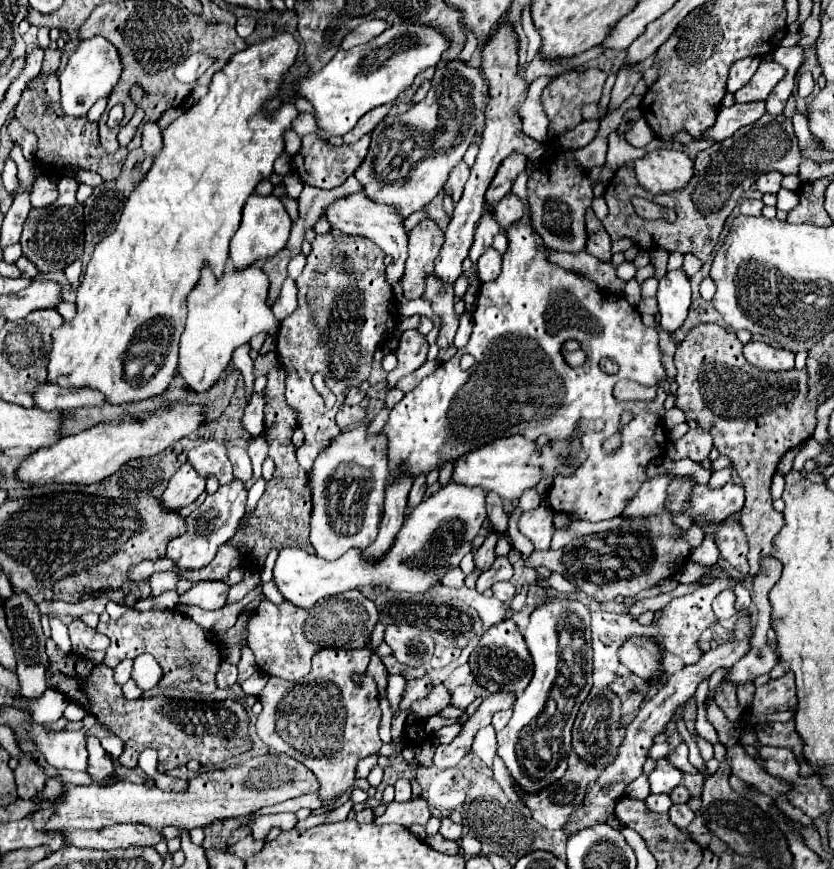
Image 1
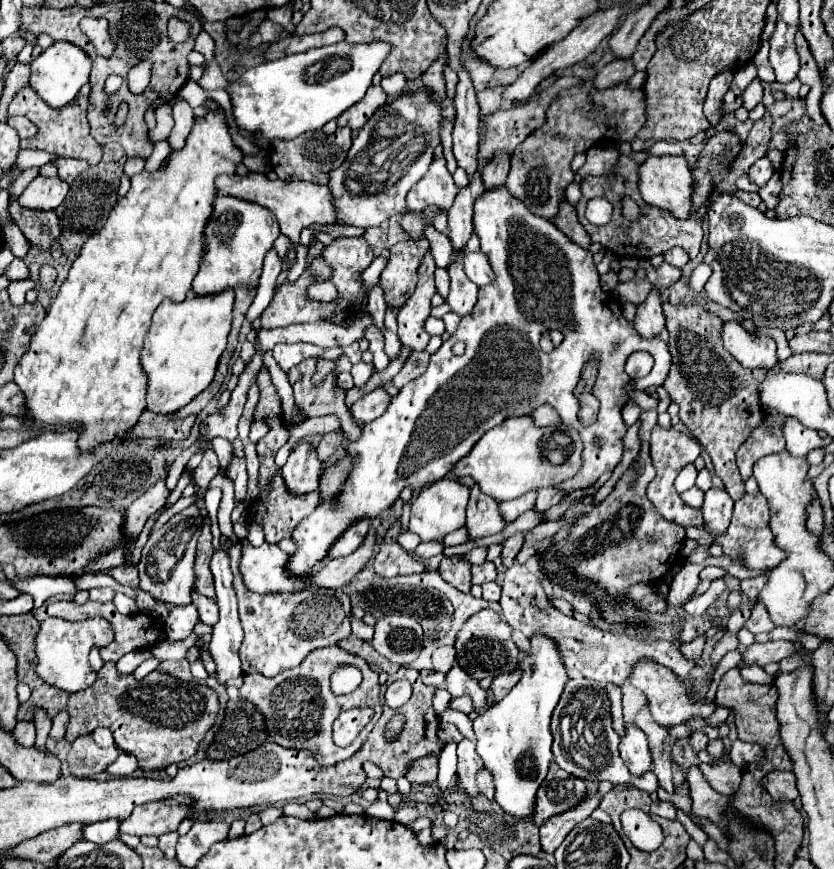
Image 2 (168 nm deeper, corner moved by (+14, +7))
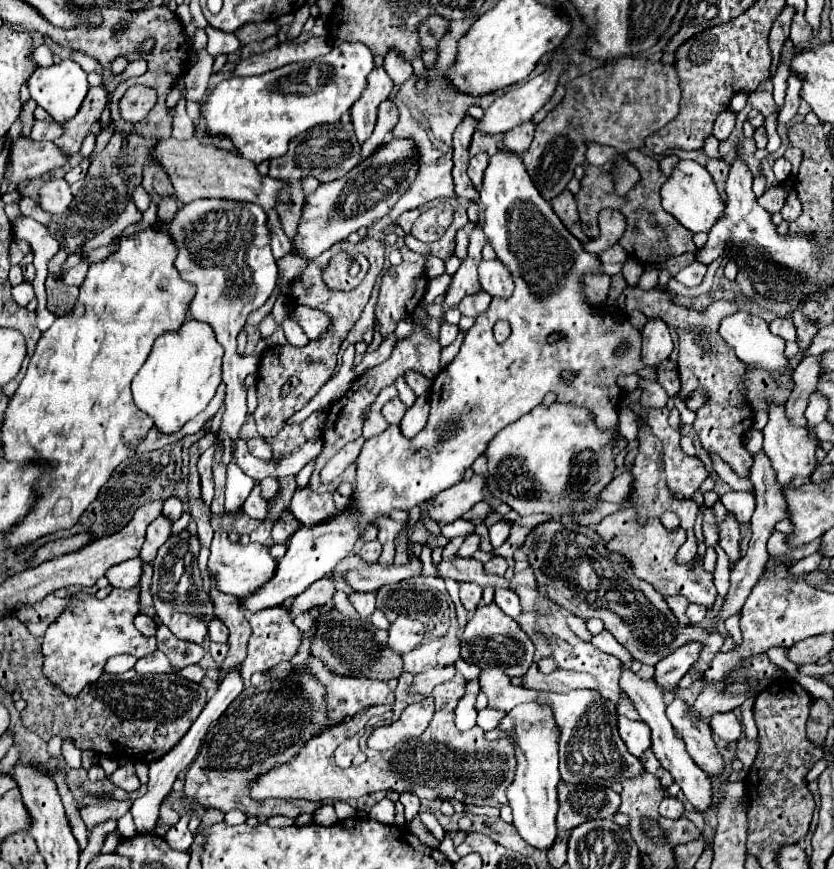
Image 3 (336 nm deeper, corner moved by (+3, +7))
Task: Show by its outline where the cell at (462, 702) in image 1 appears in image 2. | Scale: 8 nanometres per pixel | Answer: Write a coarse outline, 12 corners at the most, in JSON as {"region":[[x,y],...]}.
{"region":[[462,667],[446,675],[452,697],[468,695],[475,710],[488,710],[486,692]]}

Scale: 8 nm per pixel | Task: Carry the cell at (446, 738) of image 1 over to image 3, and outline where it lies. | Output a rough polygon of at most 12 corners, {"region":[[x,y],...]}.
{"region":[[549,705],[497,725],[515,749],[513,825],[537,849],[557,839],[559,729]]}

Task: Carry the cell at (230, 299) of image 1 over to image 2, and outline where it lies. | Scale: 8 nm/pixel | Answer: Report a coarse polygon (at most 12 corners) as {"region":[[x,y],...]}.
{"region":[[234,291],[164,301],[140,353],[146,409],[176,413],[214,379]]}

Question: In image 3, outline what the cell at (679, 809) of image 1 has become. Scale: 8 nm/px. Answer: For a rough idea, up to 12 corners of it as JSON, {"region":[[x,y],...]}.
{"region":[[665,797],[659,813],[669,819],[683,817],[683,803],[677,797]]}

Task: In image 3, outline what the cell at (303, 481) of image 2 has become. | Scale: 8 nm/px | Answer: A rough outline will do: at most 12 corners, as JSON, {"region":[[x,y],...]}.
{"region":[[297,487],[291,513],[315,525],[337,513],[331,493]]}

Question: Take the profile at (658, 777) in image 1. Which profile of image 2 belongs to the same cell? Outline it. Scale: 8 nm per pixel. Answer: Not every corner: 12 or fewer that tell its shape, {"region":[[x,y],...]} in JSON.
{"region":[[626,723],[620,757],[636,775],[650,771],[652,753],[640,727]]}

